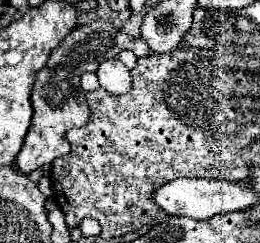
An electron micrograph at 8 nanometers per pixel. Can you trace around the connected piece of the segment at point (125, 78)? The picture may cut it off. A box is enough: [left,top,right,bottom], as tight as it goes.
[97,58,131,94]

